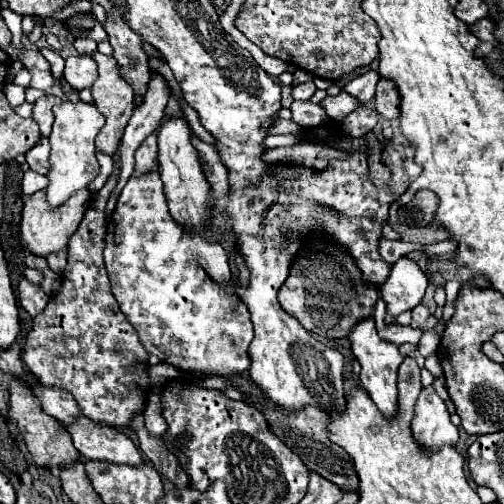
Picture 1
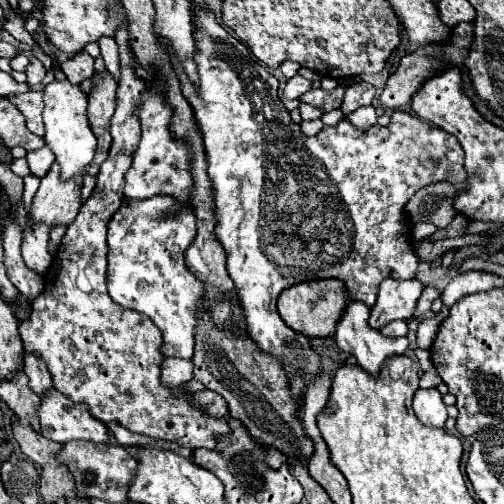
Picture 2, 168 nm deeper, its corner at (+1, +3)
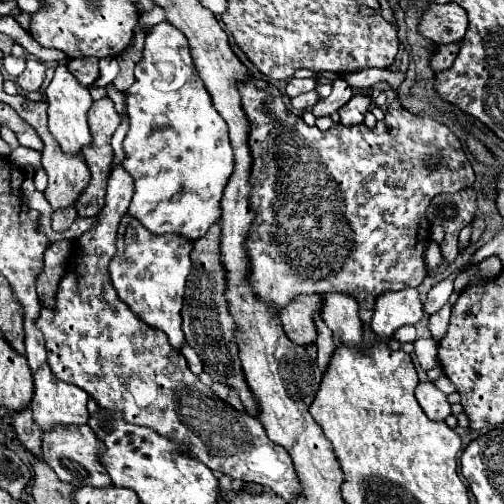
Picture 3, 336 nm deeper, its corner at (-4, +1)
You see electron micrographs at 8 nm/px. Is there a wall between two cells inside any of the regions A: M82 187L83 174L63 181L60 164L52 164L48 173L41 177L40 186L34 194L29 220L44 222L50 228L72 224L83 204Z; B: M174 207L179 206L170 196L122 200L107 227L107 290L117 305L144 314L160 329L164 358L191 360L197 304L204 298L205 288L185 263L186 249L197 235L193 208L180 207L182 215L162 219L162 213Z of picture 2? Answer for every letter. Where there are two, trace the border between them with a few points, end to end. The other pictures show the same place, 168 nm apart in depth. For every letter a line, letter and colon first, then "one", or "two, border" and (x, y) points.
A: one
B: one

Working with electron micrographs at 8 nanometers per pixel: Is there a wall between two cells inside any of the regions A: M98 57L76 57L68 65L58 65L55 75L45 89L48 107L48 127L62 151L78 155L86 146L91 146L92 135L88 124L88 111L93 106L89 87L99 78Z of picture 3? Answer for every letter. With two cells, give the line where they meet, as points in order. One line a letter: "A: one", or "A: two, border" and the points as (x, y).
A: two, border (66, 66), (76, 78), (88, 88)

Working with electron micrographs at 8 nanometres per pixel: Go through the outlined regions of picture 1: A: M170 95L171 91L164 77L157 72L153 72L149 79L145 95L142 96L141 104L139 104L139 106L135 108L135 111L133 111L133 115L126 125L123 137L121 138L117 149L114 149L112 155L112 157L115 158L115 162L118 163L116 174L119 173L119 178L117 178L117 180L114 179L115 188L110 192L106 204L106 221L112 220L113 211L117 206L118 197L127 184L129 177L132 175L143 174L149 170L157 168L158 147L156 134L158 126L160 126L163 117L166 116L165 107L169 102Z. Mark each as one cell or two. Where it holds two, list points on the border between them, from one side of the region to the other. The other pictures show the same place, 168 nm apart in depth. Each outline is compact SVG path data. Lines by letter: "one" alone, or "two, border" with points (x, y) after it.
A: two, border (156, 131), (136, 150), (133, 174)

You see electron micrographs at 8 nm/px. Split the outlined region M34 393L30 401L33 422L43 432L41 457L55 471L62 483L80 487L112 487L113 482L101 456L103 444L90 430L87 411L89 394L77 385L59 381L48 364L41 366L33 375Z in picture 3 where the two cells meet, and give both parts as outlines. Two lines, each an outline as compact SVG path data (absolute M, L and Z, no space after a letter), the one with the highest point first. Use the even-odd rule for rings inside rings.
M48 364L41 366L33 375L34 393L30 401L33 422L41 431L53 430L57 427L82 427L89 422L90 413L87 411L89 394L77 385L59 381L51 372Z
M89 425L82 427L57 427L43 432L41 457L55 471L62 483L80 487L112 487L113 482L105 466L102 466L101 456L103 444L97 435L90 430Z

